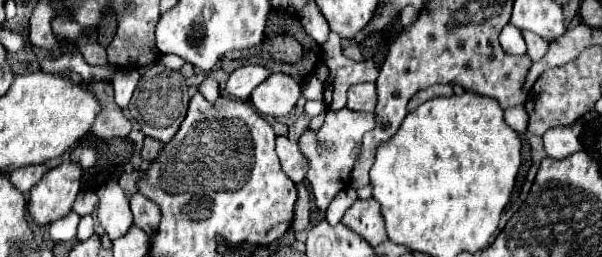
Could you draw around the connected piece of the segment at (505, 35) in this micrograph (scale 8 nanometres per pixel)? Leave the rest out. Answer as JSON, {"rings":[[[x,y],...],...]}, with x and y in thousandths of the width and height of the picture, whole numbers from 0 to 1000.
{"rings":[[[841,93],[831,125],[831,179],[837,187],[837,202],[844,210],[874,210],[874,171],[870,148],[864,132],[864,117],[850,93]]]}

